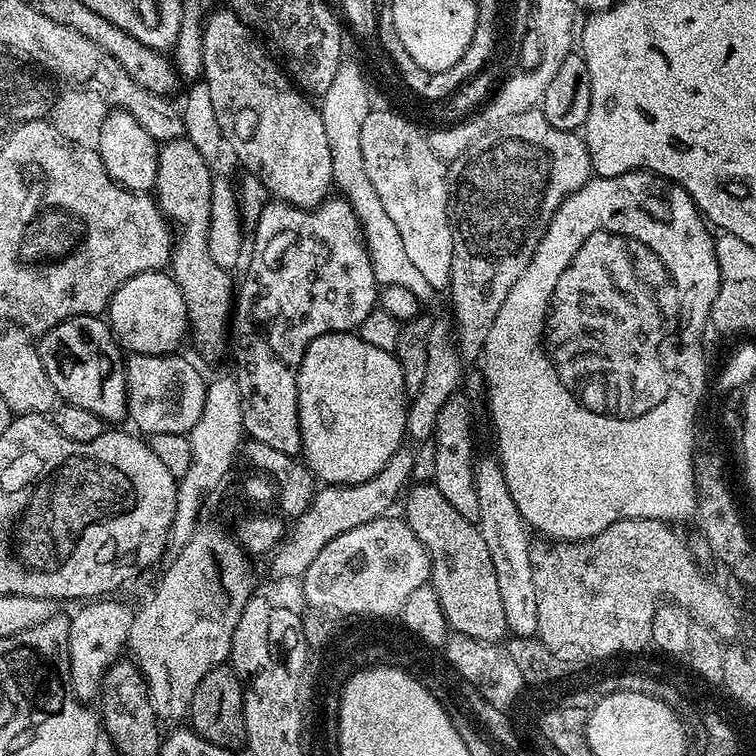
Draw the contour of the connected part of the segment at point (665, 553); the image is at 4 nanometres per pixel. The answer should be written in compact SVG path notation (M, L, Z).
M619 520L585 540L553 542L547 538L537 539L531 545L530 562L534 570L534 594L538 594L536 636L540 643L554 650L554 656L558 655L558 650L570 648L572 666L584 666L607 656L619 657L623 649L637 646L647 649L652 639L656 610L668 597L676 596L676 600L692 604L692 608L696 608L696 618L709 624L715 622L716 612L731 610L733 601L727 600L720 593L719 586L704 577L703 570L692 561L691 550L672 528L675 527L662 520Z

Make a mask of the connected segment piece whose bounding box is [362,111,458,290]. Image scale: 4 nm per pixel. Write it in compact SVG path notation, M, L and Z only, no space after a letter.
M371 111L366 122L362 122L362 158L366 158L366 174L370 174L370 183L378 190L386 214L398 226L398 234L402 234L402 243L414 267L426 277L433 290L447 289L452 255L458 244L445 219L444 178L436 157L424 147L420 136L403 125L396 115L375 115Z

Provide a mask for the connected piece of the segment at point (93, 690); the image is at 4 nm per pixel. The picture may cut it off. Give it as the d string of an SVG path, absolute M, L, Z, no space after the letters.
M96 598L85 603L69 621L68 648L71 656L72 689L80 700L95 701L108 668L121 657L133 625L135 613L116 598Z

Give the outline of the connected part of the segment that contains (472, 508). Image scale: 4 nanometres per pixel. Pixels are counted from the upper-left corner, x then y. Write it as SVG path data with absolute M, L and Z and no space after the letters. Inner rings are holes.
M455 394L449 397L445 405L442 406L437 416L436 430L434 433L434 451L432 452L432 470L434 473L434 483L442 494L446 494L446 502L458 510L467 520L475 521L478 514L478 494L476 493L475 476L472 473L474 455L472 456L472 404L462 394Z

